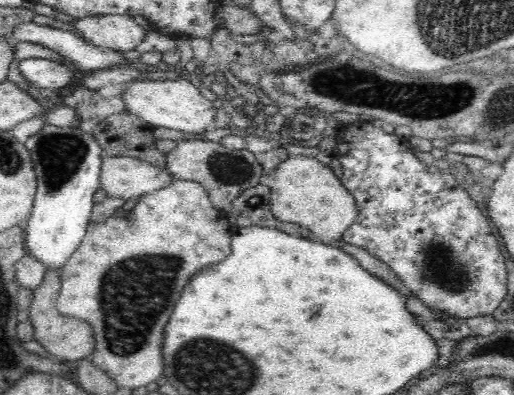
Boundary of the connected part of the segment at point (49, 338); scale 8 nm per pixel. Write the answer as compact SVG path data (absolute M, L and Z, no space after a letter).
M59 267L55 270L48 270L43 283L39 285L39 288L34 290L34 300L30 307L33 339L45 348L49 353L49 357L53 357L74 367L79 361L91 357L96 350L93 328L83 318L72 318L59 313L56 303L61 288L62 271Z

